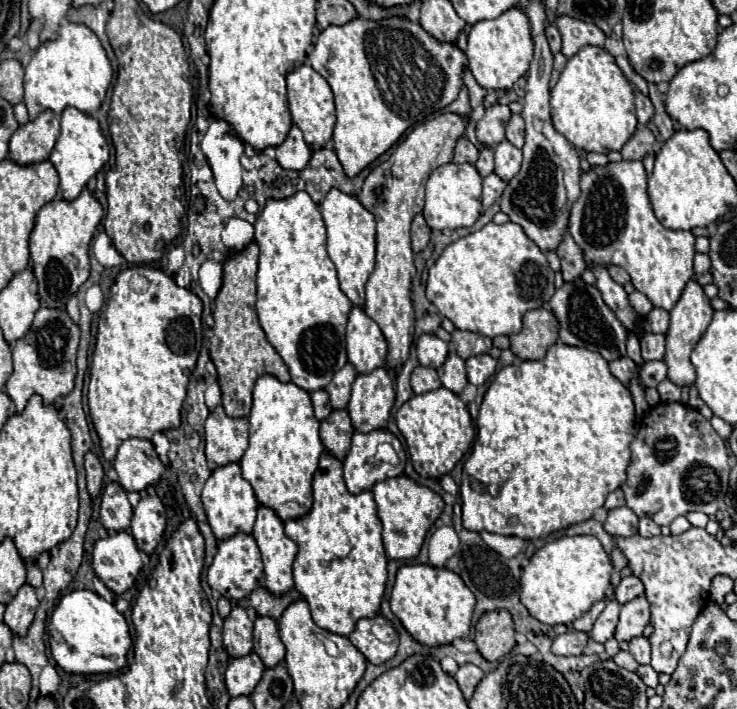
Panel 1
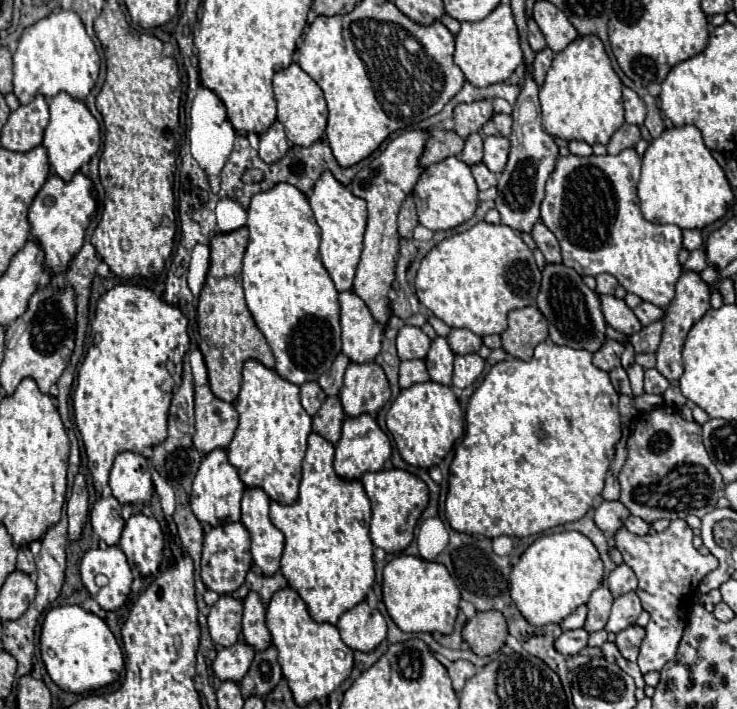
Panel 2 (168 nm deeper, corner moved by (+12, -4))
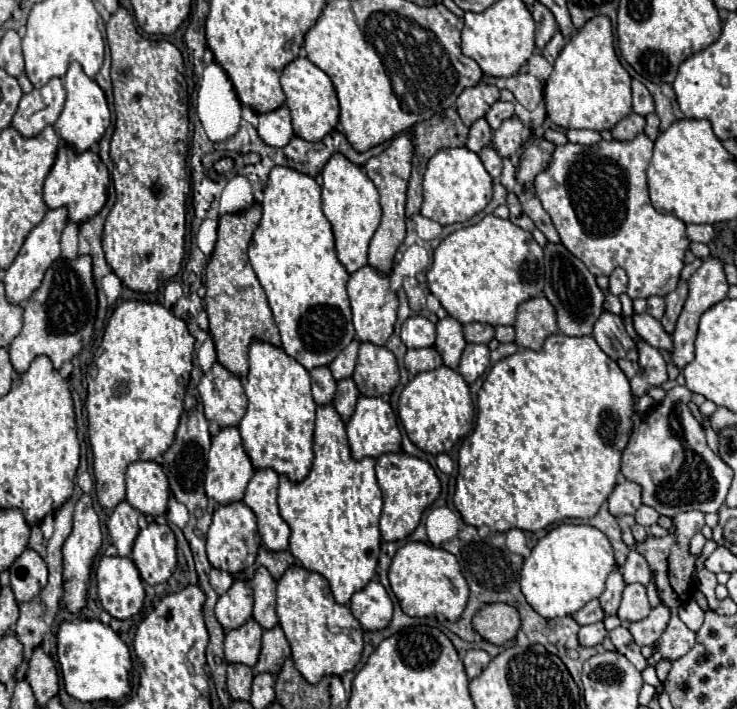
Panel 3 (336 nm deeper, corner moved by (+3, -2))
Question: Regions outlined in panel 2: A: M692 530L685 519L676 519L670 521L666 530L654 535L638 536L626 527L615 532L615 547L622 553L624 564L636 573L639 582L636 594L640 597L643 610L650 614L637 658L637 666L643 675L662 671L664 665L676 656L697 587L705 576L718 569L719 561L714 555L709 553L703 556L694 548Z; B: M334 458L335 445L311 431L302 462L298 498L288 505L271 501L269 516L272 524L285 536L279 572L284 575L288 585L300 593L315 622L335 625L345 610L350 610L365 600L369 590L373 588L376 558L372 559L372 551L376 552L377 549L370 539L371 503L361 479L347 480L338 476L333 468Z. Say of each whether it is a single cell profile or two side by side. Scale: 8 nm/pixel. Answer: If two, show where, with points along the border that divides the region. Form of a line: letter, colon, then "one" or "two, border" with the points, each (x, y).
A: one
B: one

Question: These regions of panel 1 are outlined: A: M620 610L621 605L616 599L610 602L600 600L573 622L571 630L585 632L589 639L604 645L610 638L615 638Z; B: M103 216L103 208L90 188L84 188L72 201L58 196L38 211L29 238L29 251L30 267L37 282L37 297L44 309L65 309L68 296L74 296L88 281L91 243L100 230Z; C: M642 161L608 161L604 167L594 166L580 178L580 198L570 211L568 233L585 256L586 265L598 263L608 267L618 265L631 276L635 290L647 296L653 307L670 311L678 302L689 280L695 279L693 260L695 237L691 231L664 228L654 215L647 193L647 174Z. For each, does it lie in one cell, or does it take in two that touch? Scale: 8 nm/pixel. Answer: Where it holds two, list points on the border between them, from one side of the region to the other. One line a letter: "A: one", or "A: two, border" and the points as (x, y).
A: two, border (606, 602), (593, 622), (589, 633)
B: one
C: one

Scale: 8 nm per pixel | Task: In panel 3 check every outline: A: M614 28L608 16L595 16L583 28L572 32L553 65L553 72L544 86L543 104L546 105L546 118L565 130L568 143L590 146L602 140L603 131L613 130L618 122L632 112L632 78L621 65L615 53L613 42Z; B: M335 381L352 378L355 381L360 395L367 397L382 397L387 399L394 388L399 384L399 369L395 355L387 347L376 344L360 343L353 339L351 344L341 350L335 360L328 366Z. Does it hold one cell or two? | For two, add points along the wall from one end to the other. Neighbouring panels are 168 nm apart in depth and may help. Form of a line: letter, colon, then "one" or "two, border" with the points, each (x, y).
A: two, border (565, 131), (571, 128), (585, 128), (594, 129), (600, 133)
B: two, border (360, 343), (356, 360), (352, 377)

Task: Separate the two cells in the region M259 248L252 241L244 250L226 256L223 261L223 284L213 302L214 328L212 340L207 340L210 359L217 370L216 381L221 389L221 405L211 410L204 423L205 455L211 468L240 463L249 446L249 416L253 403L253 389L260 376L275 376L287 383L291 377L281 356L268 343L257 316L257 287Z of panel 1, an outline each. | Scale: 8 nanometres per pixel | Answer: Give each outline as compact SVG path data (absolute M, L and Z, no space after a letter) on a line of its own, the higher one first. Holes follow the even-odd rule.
M252 241L244 250L226 256L223 261L223 284L213 302L214 328L212 340L207 340L210 359L217 370L216 381L221 389L221 406L230 418L247 418L252 409L253 389L260 376L275 376L287 383L291 377L281 356L268 343L257 316L257 287L259 248Z
M220 405L210 411L204 427L205 455L211 468L240 463L249 446L247 418L230 418Z

